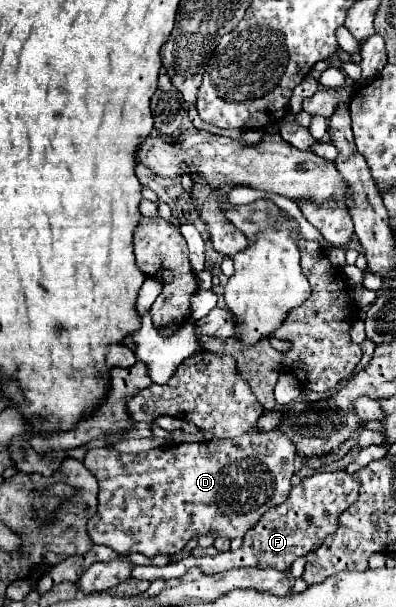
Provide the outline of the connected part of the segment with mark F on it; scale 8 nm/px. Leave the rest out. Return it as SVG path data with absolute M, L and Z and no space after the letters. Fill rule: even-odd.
M345 470L315 474L293 486L289 498L281 506L273 506L273 510L267 510L261 522L253 530L249 530L249 534L245 534L243 546L239 550L235 552L229 550L225 554L205 556L205 558L185 556L167 566L135 566L133 578L149 582L153 582L155 578L169 580L183 576L193 566L199 566L205 574L217 574L229 568L275 568L285 572L299 556L307 556L309 552L317 550L323 538L337 530L339 514L347 510L357 500L357 496L359 496L359 484Z

